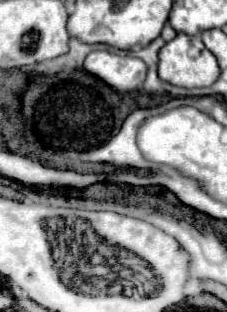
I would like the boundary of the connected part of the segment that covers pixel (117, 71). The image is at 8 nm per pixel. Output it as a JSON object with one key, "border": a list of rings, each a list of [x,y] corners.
{"border":[[[105,50],[89,52],[83,68],[99,80],[107,82],[117,92],[137,90],[143,84],[147,72],[143,60],[135,56],[117,56]]]}

